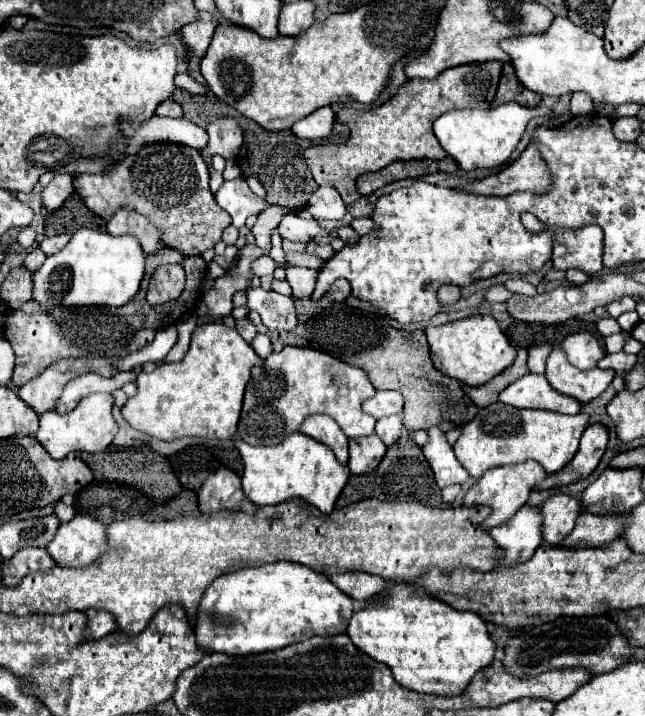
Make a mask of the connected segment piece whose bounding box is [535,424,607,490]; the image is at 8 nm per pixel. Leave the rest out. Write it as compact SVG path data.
M603 424L587 426L581 436L581 446L575 458L559 472L547 476L535 490L549 490L555 486L567 486L571 482L579 482L587 478L599 464L603 452L607 448L607 428Z

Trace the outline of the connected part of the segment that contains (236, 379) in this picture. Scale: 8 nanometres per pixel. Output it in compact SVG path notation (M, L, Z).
M223 322L195 328L191 348L181 362L161 364L153 372L137 376L137 394L125 402L121 414L135 430L159 440L185 436L231 440L237 432L249 370L257 364L263 360L235 328L227 328Z

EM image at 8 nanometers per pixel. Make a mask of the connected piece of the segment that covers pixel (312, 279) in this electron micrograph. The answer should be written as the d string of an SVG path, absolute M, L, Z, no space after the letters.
M279 264L281 268L285 268L287 274L287 282L293 288L293 296L295 298L305 298L311 296L315 290L315 282L317 282L317 274L319 270L313 268L303 268L303 266L295 266L295 264Z

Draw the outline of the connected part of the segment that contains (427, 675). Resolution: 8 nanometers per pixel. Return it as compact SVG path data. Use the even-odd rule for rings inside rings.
M387 582L381 594L375 594L365 608L353 612L347 636L367 656L387 664L401 686L443 696L461 694L471 676L487 666L495 652L479 614L455 610L419 586L395 582Z

